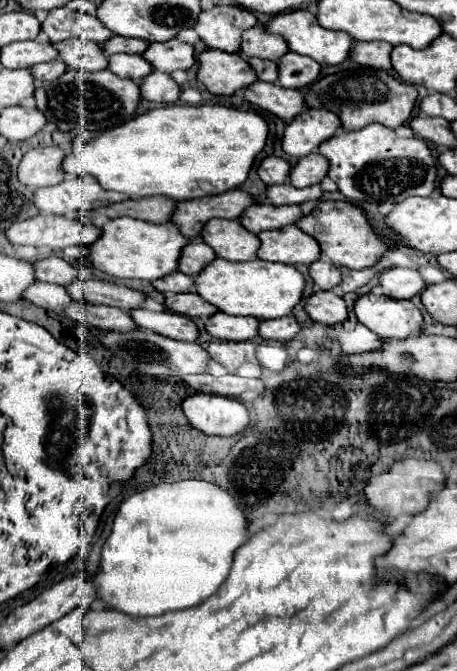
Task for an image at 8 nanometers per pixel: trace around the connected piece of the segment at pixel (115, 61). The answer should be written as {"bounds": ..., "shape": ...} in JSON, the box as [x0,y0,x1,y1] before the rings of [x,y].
{"bounds":[108,53,154,81],"shape":[[[128,53],[112,55],[108,67],[112,69],[112,73],[116,73],[120,77],[128,77],[132,81],[142,81],[142,77],[146,77],[154,71],[154,67],[148,61],[144,61],[144,57],[128,55]]]}

